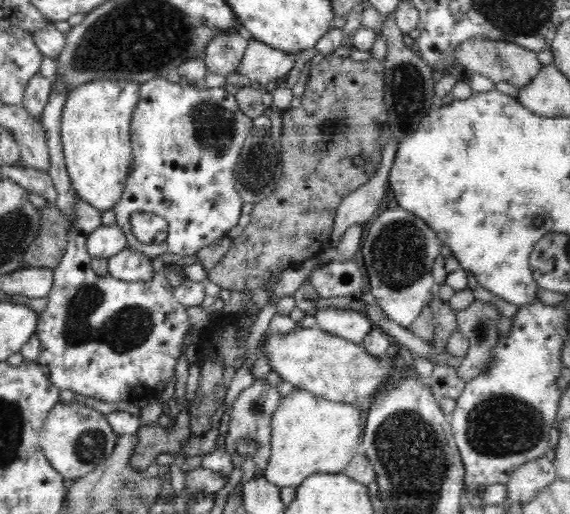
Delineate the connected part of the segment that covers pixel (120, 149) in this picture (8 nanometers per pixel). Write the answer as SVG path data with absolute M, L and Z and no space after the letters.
M117 79L81 82L71 88L61 116L61 144L64 162L76 195L103 212L114 209L123 195L132 168L131 118L139 102L139 85Z

